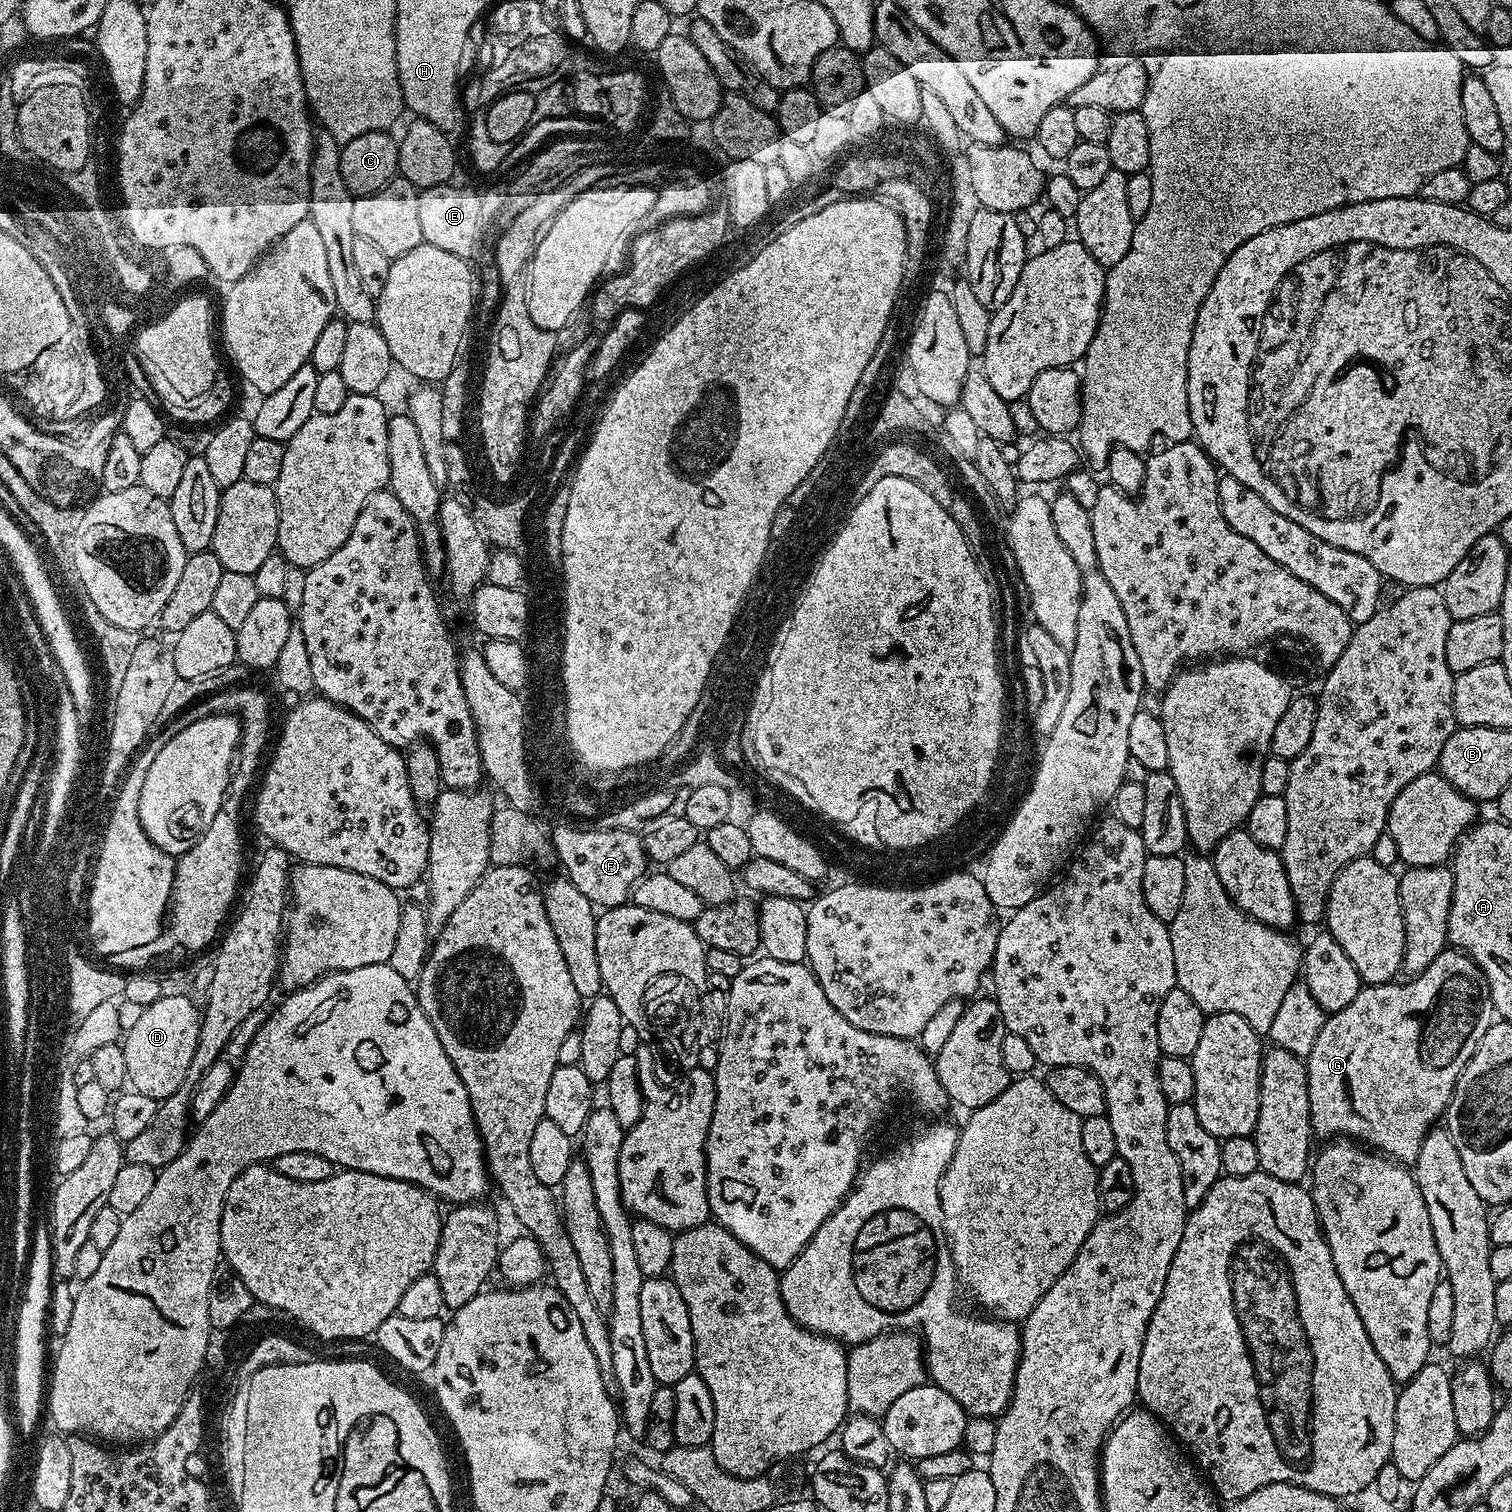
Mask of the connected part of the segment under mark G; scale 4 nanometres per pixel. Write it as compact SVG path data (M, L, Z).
M1451 946L1444 948L1442 954L1438 954L1438 958L1434 958L1434 962L1430 962L1430 966L1426 966L1426 970L1422 970L1417 976L1405 979L1405 981L1405 984L1389 982L1361 987L1358 998L1354 998L1354 1002L1350 1002L1350 1006L1331 1013L1325 1019L1324 1025L1318 1031L1318 1038L1314 1041L1313 1049L1306 1057L1306 1063L1308 1066L1308 1101L1312 1115L1312 1131L1317 1137L1358 1138L1361 1145L1405 1166L1412 1166L1415 1165L1418 1158L1418 1150L1422 1150L1422 1142L1428 1137L1428 1133L1433 1131L1435 1124L1432 1123L1439 1116L1441 1119L1447 1113L1448 1103L1452 1100L1456 1083L1466 1062L1470 1062L1478 1042L1482 1042L1482 1034L1486 1034L1486 1030L1494 1022L1494 1009L1490 998L1490 986L1486 982L1486 974L1482 974L1480 967L1458 948Z

